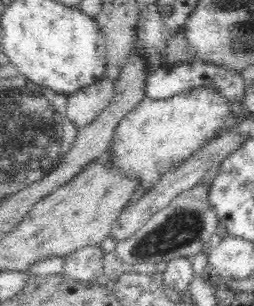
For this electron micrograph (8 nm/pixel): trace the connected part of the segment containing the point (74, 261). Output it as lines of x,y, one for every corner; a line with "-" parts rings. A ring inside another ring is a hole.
100,245
86,246
69,253
64,257
64,271
62,274
70,276
76,281
88,283
103,273
103,249

